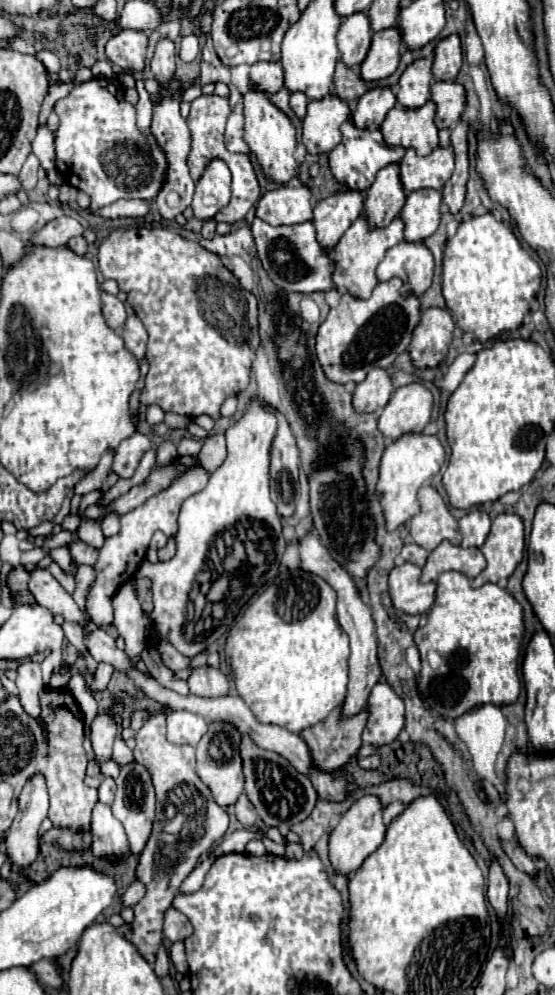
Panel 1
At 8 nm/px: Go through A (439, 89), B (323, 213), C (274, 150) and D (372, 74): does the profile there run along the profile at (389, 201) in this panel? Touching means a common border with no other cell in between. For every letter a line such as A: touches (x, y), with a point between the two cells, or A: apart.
A: apart
B: touches (363, 201)
C: apart
D: apart

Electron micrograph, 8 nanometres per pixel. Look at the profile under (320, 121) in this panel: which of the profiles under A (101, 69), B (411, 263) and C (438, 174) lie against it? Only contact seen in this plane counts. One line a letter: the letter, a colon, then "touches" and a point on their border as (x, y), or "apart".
A: apart
B: apart
C: apart

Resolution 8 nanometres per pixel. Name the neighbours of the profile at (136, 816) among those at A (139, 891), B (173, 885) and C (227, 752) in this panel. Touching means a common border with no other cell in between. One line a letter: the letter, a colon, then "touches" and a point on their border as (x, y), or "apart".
A: apart
B: touches (154, 801)
C: apart

